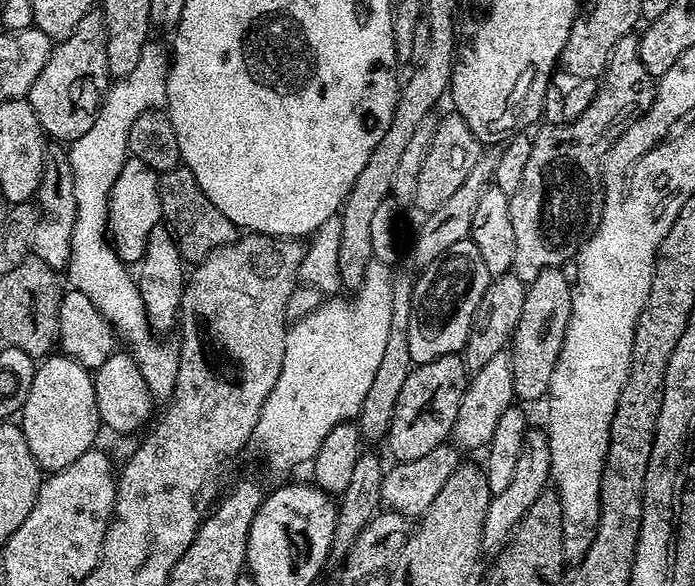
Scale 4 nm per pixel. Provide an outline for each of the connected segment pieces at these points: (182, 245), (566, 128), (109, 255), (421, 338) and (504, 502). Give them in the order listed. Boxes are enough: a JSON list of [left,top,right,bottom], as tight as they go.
[[159,167,238,265],[508,35,656,286],[66,42,179,397],[409,238,490,365],[481,426,552,554]]

